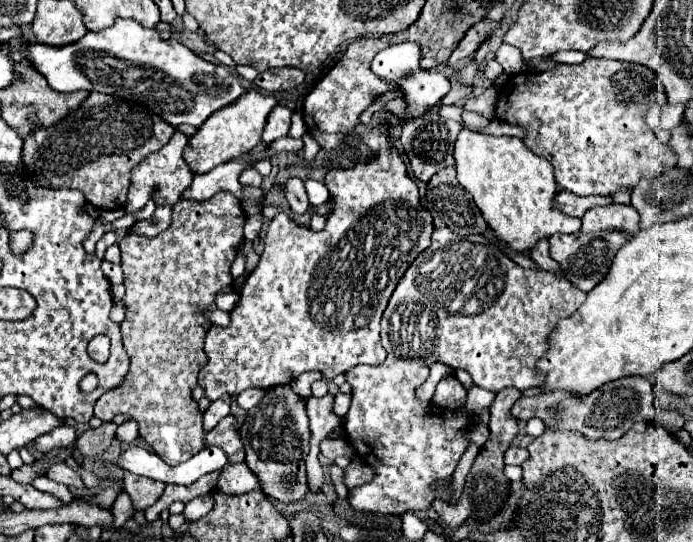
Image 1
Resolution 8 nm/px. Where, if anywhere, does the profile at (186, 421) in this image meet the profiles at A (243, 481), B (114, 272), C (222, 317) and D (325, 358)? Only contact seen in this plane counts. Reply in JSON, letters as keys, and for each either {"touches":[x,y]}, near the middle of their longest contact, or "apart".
{"A":{"touches":[236,463]},"B":{"touches":[123,273]},"C":{"touches":[205,317]},"D":{"touches":[204,353]}}

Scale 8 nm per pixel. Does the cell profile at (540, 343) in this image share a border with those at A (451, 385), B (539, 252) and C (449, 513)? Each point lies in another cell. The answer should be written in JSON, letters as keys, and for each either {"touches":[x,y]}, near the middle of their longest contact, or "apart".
{"A":{"touches":[442,407]},"B":{"touches":[549,271]},"C":{"touches":[511,387]}}

